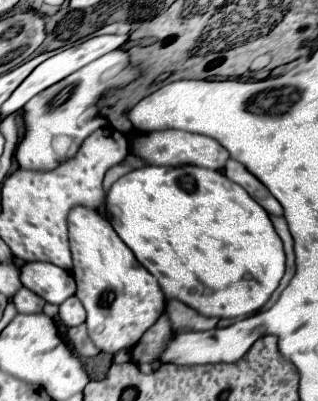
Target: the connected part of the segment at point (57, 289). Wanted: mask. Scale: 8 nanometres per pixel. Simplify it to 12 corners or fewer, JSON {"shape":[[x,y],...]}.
{"shape":[[32,261],[20,269],[22,285],[60,305],[76,293],[70,271]]}

